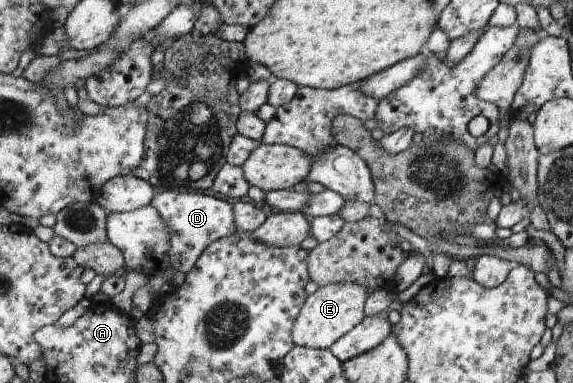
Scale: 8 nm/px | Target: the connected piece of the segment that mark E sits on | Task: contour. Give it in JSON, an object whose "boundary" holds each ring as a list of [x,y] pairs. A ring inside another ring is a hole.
{"boundary":[[[358,282],[319,287],[306,299],[296,319],[293,332],[295,344],[314,350],[331,349],[340,338],[364,322],[364,304],[371,293],[370,286]]]}

